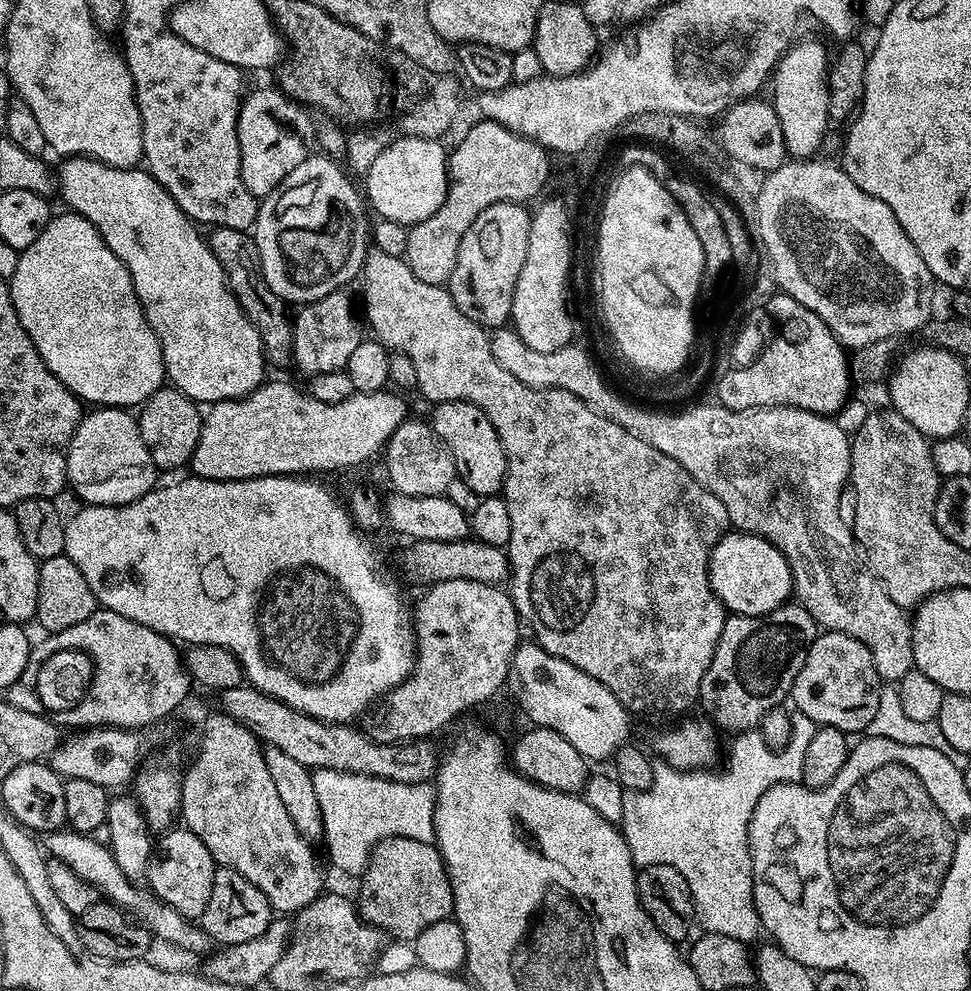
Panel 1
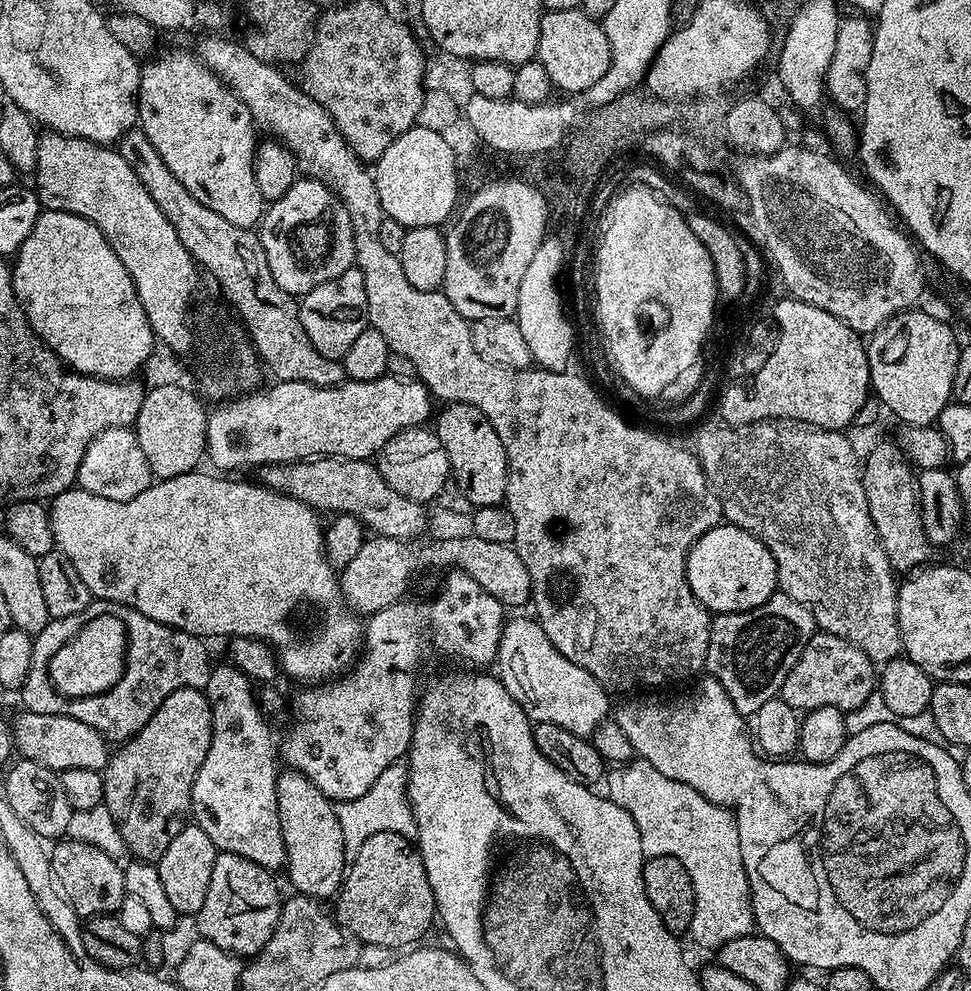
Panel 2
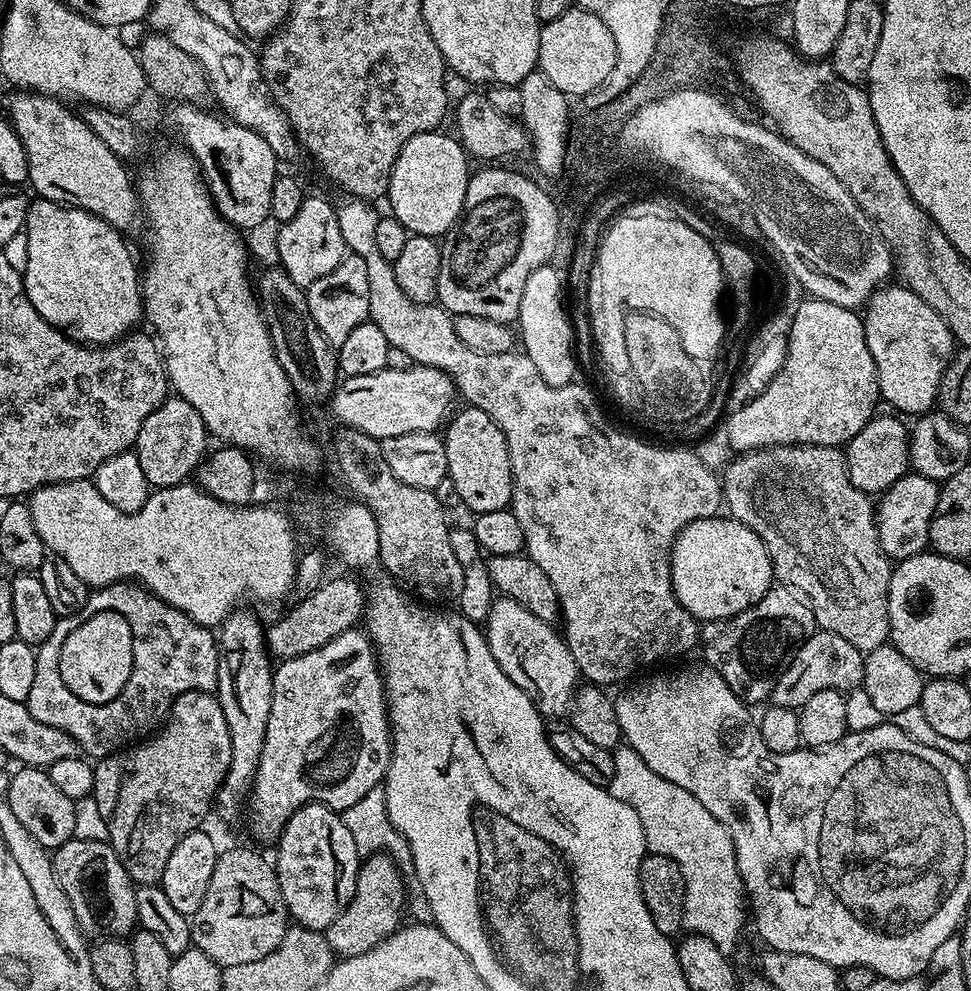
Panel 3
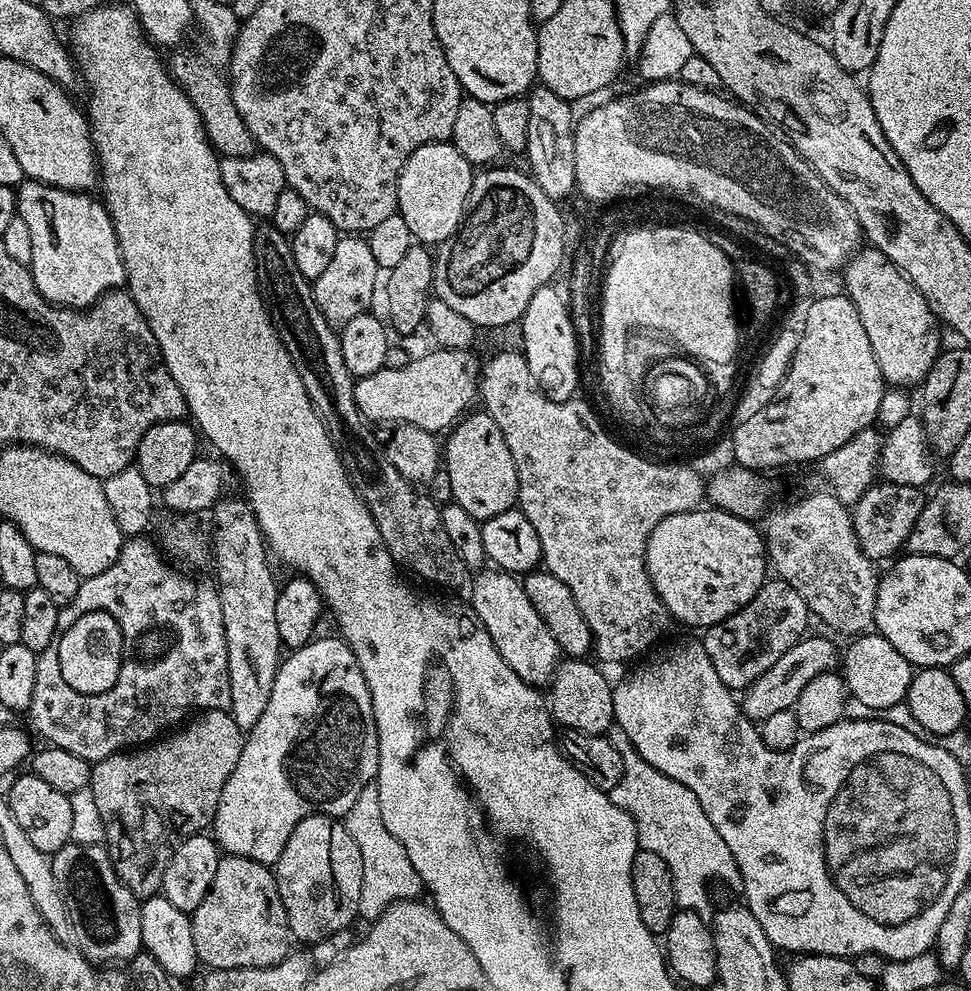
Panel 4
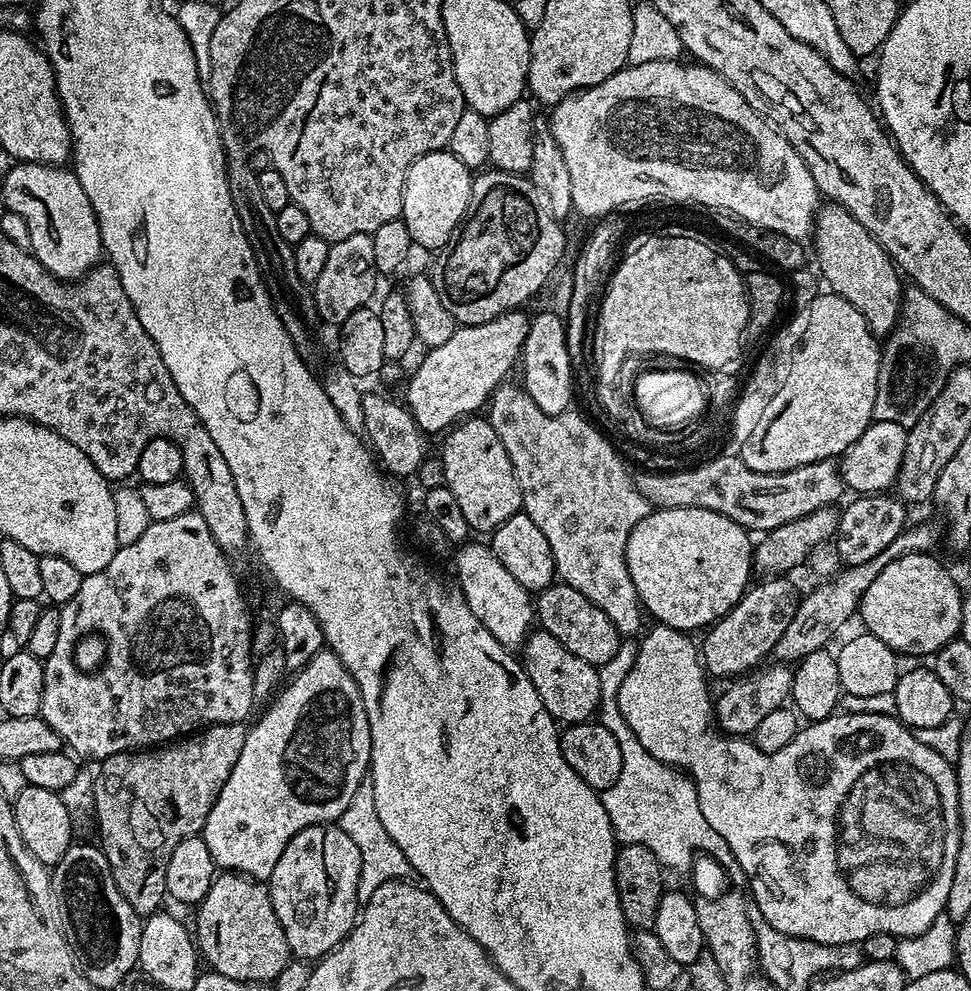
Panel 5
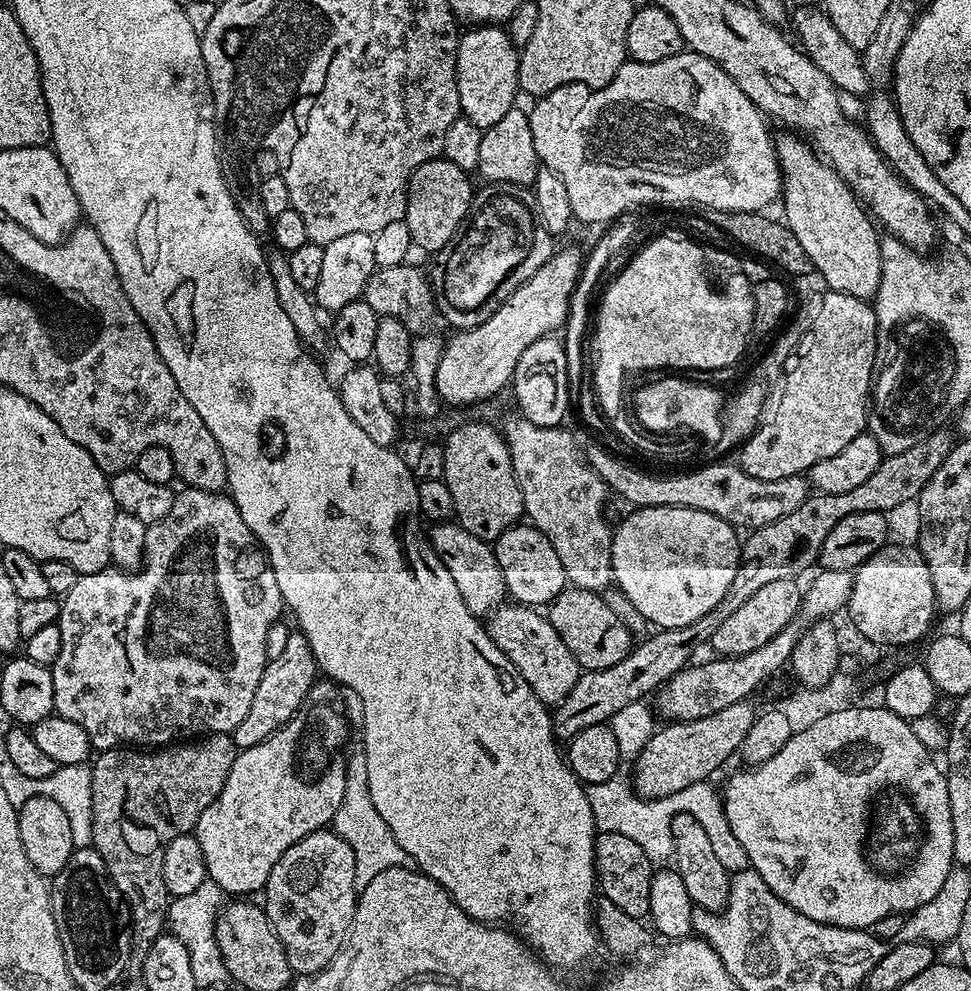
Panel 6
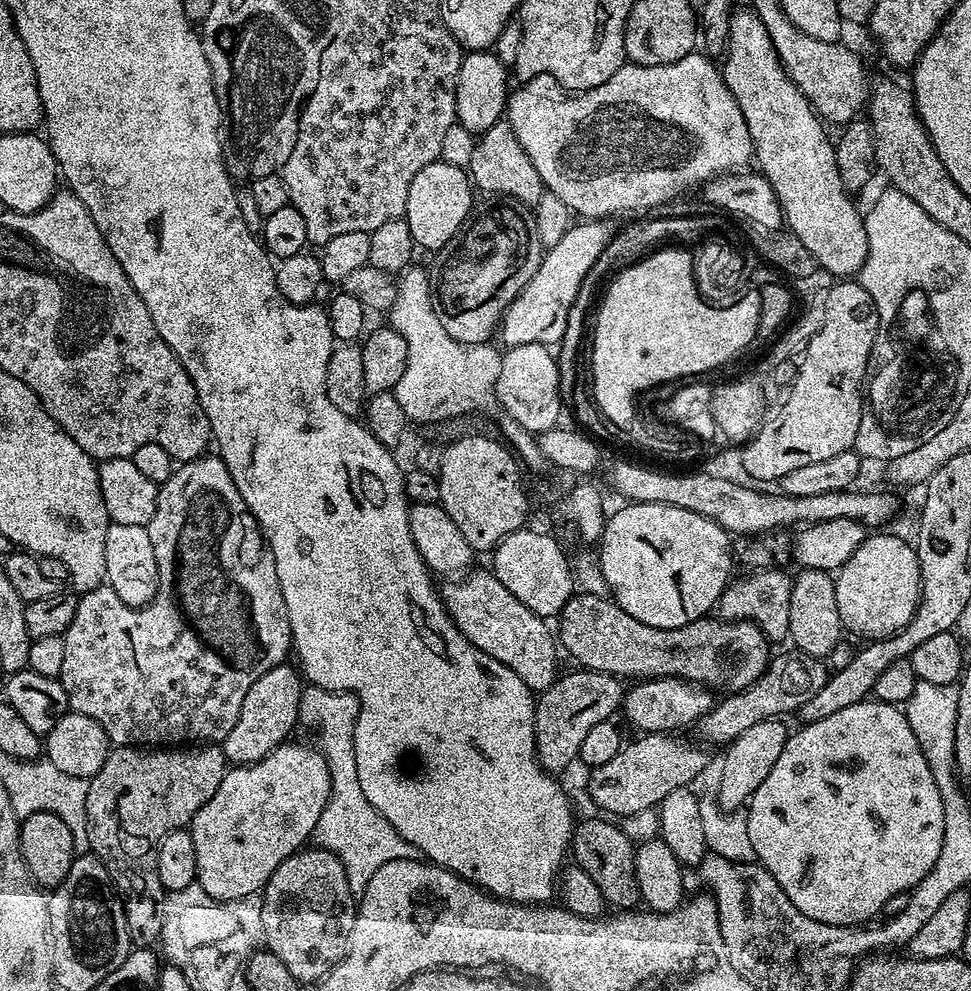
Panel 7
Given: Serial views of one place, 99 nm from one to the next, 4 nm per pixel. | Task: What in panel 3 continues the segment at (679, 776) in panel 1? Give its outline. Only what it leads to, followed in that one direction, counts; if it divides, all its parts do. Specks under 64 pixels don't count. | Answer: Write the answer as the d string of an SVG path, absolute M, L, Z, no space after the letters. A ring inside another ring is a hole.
M617 747L612 757L614 778L608 784L608 791L618 798L618 802L634 806L642 821L647 851L653 856L674 858L682 870L684 928L691 935L710 938L710 942L725 954L731 953L744 928L746 893L734 854L734 842L726 826L722 826L690 790L666 782L662 774L654 774L633 748Z

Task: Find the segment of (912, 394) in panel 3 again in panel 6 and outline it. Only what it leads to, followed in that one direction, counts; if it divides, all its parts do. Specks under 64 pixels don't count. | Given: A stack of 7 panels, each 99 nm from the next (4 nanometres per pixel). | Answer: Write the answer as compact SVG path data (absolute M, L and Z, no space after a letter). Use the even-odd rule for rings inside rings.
M791 135L775 137L782 177L782 220L802 242L810 262L831 291L871 301L882 278L881 233L868 209L832 165L822 159L805 137Z

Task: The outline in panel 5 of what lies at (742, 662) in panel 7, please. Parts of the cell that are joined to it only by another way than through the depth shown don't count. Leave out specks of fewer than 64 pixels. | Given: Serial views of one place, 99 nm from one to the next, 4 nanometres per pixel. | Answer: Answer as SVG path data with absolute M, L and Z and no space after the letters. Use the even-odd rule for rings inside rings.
M553 582L538 593L534 600L534 616L543 631L554 634L554 638L558 638L570 654L578 654L582 662L599 666L610 661L622 641L614 622L610 622L610 618L586 598L586 594L578 594L574 586L563 582Z

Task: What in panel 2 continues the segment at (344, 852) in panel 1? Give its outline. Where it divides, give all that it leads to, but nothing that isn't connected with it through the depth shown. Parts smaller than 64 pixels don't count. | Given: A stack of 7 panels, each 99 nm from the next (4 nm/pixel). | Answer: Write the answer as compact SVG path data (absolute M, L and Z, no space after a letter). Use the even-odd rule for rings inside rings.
M400 762L384 768L382 774L378 774L378 782L374 782L374 786L370 786L362 798L341 800L335 805L335 810L338 826L342 826L344 850L348 854L355 854L362 842L370 838L370 834L393 832L409 838L416 835L416 819L408 801L408 770Z

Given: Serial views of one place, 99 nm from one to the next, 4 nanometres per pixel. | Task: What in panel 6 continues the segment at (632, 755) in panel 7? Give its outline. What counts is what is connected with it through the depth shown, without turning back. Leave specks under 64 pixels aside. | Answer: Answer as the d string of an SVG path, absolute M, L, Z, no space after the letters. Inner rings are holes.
M751 699L734 702L734 706L718 710L718 714L697 720L668 722L661 732L660 729L653 731L633 763L636 765L632 768L630 783L636 795L644 800L666 798L678 794L678 790L686 790L686 786L694 786L694 782L712 778L731 756L739 753L742 738L750 734L750 726L754 726L758 715L758 708L752 703Z

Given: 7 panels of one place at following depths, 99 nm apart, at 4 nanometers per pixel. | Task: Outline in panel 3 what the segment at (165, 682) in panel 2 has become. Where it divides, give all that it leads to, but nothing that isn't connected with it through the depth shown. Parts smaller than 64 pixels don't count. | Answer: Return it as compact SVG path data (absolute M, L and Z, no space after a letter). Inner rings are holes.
M135 582L111 584L105 588L95 589L89 595L86 606L82 606L82 610L78 610L78 614L59 617L50 638L46 638L46 642L42 642L36 648L34 683L26 703L30 714L34 714L34 718L38 718L38 722L46 722L46 726L54 726L58 730L70 734L70 738L74 738L77 749L81 753L92 758L111 756L112 753L121 751L125 746L155 733L161 727L169 710L172 709L174 701L182 694L186 694L190 690L215 693L219 657L220 649L217 637L209 629L191 620L182 610L170 607L166 601L159 600L153 592L149 592L147 588ZM104 609L117 611L118 614L124 615L130 624L130 631L133 635L133 670L130 671L129 681L126 682L116 698L102 705L94 705L75 697L63 682L59 674L59 652L67 635L75 627L82 625L82 622L86 622L92 615L98 614Z

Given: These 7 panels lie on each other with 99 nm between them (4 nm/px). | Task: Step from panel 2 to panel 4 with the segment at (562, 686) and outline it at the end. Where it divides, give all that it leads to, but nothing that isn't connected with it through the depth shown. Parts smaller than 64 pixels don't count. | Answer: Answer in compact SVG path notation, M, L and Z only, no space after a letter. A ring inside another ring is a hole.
M484 570L479 573L476 581L473 579L472 600L470 607L482 622L484 629L490 634L498 654L522 678L522 682L543 689L551 681L556 672L556 666L562 659L562 653L554 634L546 630L546 622L538 618L538 610L530 606L530 598L526 598L523 583L513 573L499 570Z

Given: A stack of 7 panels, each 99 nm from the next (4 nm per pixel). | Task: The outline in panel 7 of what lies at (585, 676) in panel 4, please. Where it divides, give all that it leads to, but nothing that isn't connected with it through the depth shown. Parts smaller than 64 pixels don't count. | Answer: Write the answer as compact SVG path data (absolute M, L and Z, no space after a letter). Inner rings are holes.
M476 571L445 583L448 585L442 588L444 609L473 646L510 666L510 670L514 670L514 674L518 674L533 693L545 692L558 679L556 667L560 664L556 657L558 640L553 629L552 632L548 629L549 621L522 606L522 602L518 602L518 598L514 598L514 594L510 594L510 590L506 590L491 571Z

